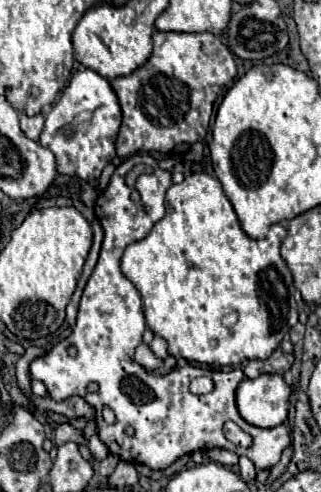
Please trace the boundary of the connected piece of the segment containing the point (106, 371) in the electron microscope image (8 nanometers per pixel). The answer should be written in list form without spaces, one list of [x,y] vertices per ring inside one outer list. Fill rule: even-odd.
[[[133,154],[115,168],[109,186],[95,204],[95,216],[99,218],[105,236],[91,280],[87,282],[81,296],[81,306],[73,334],[61,340],[49,354],[31,362],[31,378],[41,380],[45,384],[51,400],[65,400],[73,394],[83,396],[95,408],[99,438],[107,444],[111,454],[119,456],[125,462],[139,462],[147,464],[153,470],[165,470],[183,454],[191,454],[195,450],[225,448],[235,452],[237,456],[247,456],[249,460],[253,460],[257,470],[271,468],[279,462],[281,452],[291,444],[291,438],[283,424],[275,428],[257,428],[241,418],[235,406],[235,390],[245,378],[241,368],[221,372],[213,368],[197,368],[187,364],[183,368],[171,370],[169,374],[155,376],[145,372],[145,368],[133,358],[135,348],[141,344],[141,336],[147,326],[141,296],[131,284],[131,280],[123,276],[119,264],[125,246],[147,236],[155,222],[159,222],[165,216],[163,200],[169,186],[171,174],[161,170],[149,154]],[[69,344],[77,346],[75,358],[67,354]],[[199,374],[211,376],[215,380],[215,390],[211,394],[197,396],[189,392],[191,380]],[[91,382],[99,384],[99,390],[93,394],[87,392],[87,384]],[[103,404],[113,408],[113,424],[103,422]],[[227,420],[233,420],[241,430],[251,434],[253,444],[249,448],[235,446],[225,438],[223,424]],[[129,426],[135,428],[133,436],[125,434]]]

